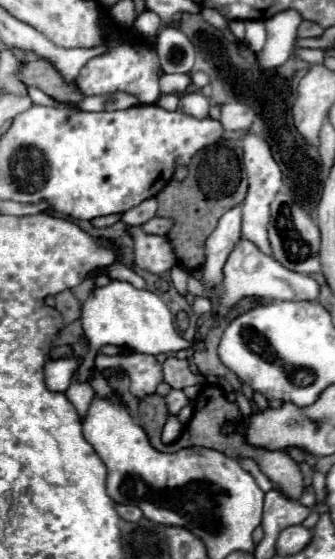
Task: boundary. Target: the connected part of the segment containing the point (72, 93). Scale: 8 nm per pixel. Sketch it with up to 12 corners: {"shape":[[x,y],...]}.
{"shape":[[48,62],[24,66],[20,80],[62,102],[80,102],[78,88],[68,86]]}

